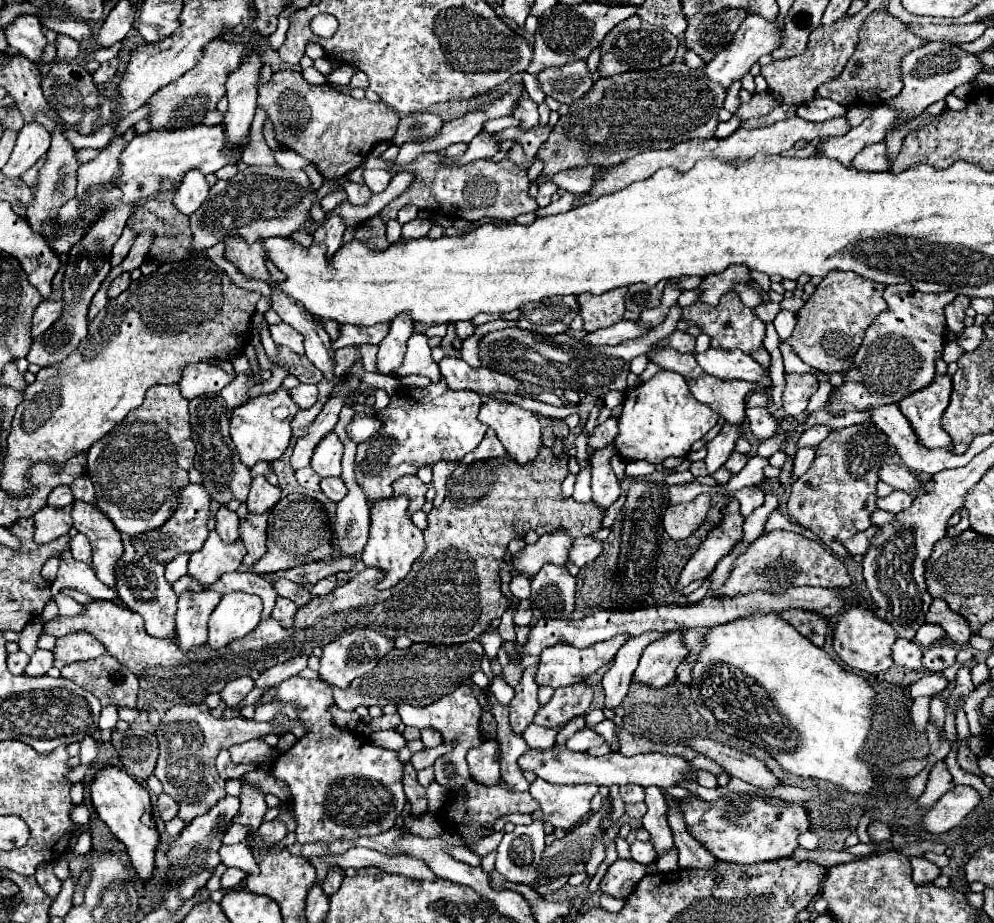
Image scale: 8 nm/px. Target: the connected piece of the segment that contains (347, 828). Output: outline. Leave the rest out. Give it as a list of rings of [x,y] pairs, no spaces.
[[[293,676],[279,684],[277,700],[297,702],[299,720],[309,726],[309,732],[297,740],[291,750],[281,752],[271,770],[291,788],[297,842],[331,844],[341,838],[355,840],[359,836],[375,836],[393,828],[395,818],[407,802],[401,784],[403,764],[397,754],[385,748],[375,748],[369,742],[361,742],[365,738],[333,726],[327,712],[327,708],[333,706],[333,694],[329,686],[319,680]]]

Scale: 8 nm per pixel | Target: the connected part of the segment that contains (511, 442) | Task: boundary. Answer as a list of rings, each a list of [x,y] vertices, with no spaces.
[[[489,398],[489,400],[485,400],[485,404],[479,410],[479,420],[497,432],[507,454],[513,454],[513,458],[519,464],[527,464],[529,460],[533,460],[537,456],[537,452],[541,448],[541,424],[533,412],[529,412],[517,404],[511,404],[507,400]]]

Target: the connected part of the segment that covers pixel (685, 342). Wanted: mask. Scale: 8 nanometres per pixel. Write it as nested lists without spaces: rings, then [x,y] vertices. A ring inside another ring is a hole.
[[[675,330],[671,336],[667,336],[663,342],[657,342],[657,346],[669,346],[669,348],[675,348],[679,352],[687,352],[691,354],[695,350],[695,338],[687,332],[681,332],[681,330]]]

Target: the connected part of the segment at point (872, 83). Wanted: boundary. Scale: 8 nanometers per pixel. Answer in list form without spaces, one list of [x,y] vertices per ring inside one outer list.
[[[877,10],[863,24],[863,30],[859,34],[859,44],[855,48],[855,54],[849,58],[847,66],[843,68],[843,74],[819,86],[817,94],[843,106],[859,106],[859,104],[875,106],[879,102],[895,98],[903,86],[899,80],[899,58],[903,58],[907,50],[915,50],[923,46],[923,42],[925,40],[911,34],[899,18],[891,16],[887,10]]]

